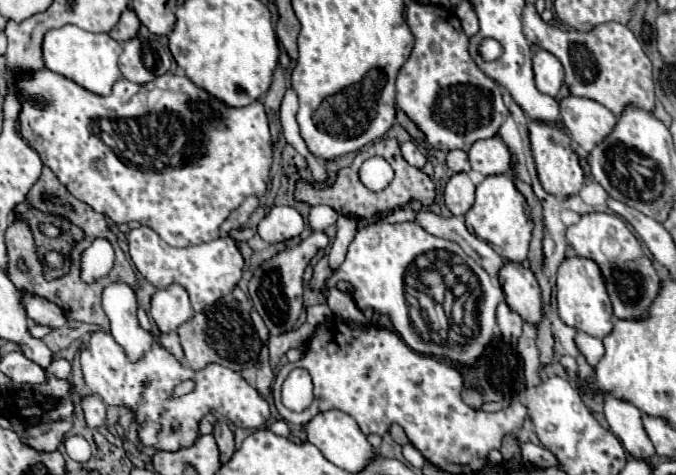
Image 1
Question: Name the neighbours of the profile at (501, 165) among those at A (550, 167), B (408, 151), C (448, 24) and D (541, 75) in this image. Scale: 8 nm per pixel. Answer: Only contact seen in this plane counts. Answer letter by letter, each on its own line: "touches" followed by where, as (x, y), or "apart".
A: apart
B: apart
C: touches (480, 139)
D: apart

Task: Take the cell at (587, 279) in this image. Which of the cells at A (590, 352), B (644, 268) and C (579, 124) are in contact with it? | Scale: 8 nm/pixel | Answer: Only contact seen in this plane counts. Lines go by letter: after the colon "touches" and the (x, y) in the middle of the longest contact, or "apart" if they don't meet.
A: touches (590, 335)
B: touches (603, 281)
C: apart

